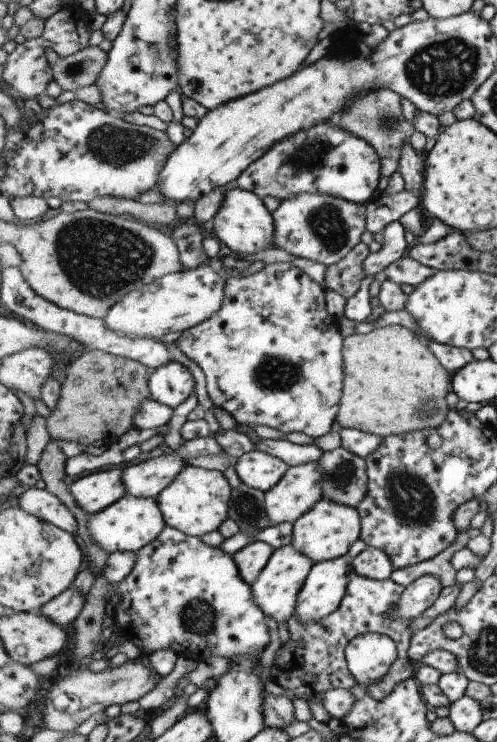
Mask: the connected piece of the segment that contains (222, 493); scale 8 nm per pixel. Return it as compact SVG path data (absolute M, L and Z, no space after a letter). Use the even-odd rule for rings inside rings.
M189 465L157 497L168 525L182 530L192 537L202 537L219 531L221 525L230 517L229 503L232 488L223 471L208 470Z

